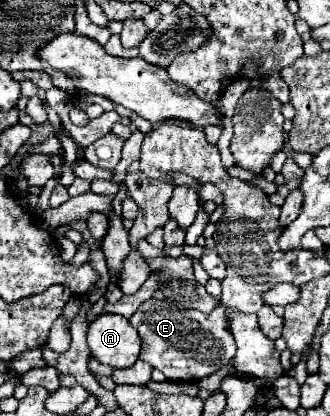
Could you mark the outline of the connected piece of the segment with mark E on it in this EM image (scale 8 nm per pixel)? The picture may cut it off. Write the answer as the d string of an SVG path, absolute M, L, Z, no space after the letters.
M169 299L145 301L129 319L129 323L139 331L143 339L143 349L139 359L147 361L151 367L165 373L171 381L201 381L203 377L213 375L217 369L231 365L235 357L235 339L227 327L225 305L217 305L209 315L185 309Z

